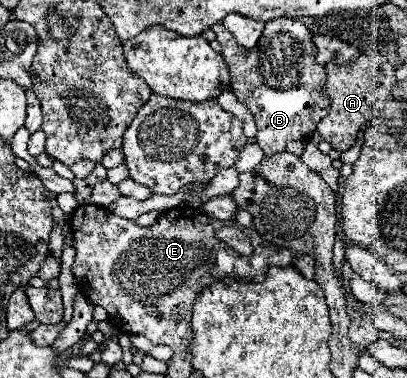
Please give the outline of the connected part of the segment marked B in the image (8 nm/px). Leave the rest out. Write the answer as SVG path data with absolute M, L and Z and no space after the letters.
M278 17L266 23L258 45L244 49L234 35L222 25L212 25L218 43L222 45L222 57L230 69L230 87L240 103L254 115L258 133L256 143L264 155L286 151L288 141L302 141L316 131L316 125L326 117L330 109L330 97L326 93L324 65L316 63L316 49L312 45L310 29L290 17Z

